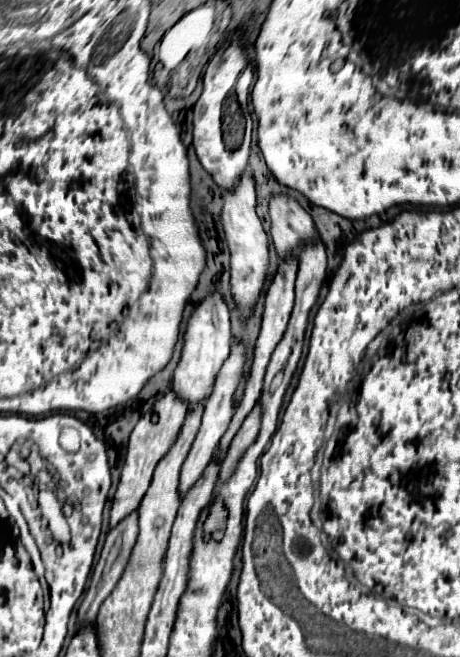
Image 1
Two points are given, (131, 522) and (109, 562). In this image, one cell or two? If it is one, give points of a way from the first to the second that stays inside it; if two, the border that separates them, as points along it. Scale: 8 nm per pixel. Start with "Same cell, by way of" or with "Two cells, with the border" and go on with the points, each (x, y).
Same cell, by way of (119, 536), (111, 558)

